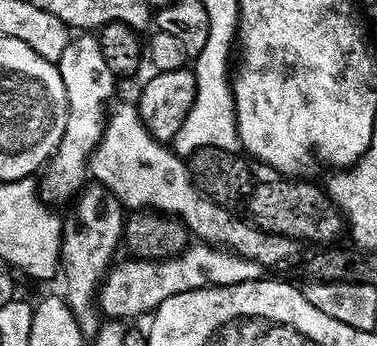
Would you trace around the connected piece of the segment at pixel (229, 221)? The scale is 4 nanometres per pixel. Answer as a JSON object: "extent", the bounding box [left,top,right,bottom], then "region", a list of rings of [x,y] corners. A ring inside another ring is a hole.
{"extent":[87,101,299,268],"region":[[[132,101],[121,102],[114,110],[112,107],[108,111],[99,144],[87,159],[87,170],[130,211],[155,210],[168,214],[179,219],[194,239],[227,249],[241,258],[255,260],[263,268],[277,266],[284,258],[295,257],[299,249],[296,238],[272,234],[270,230],[258,230],[252,221],[244,217],[236,218],[228,205],[212,202],[193,184],[193,177],[189,175],[188,165],[182,155],[147,132]]]}

